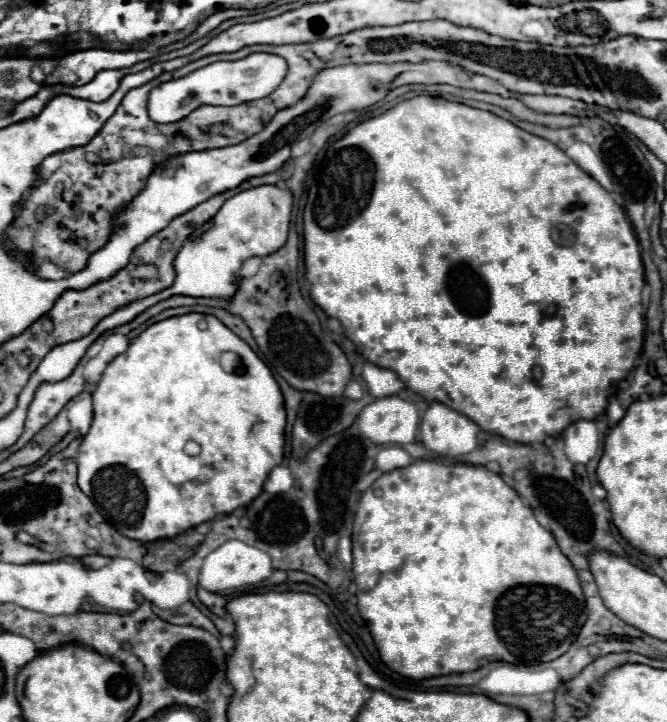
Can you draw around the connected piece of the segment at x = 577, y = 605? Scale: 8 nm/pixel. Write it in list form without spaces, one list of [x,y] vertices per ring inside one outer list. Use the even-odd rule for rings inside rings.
[[[414,461],[404,469],[394,469],[384,473],[374,485],[360,497],[358,511],[354,517],[352,532],[352,553],[354,553],[354,583],[358,587],[358,611],[368,623],[372,639],[378,645],[380,659],[396,673],[420,681],[438,677],[444,673],[464,673],[482,667],[486,661],[508,661],[516,665],[534,665],[542,661],[558,659],[568,651],[576,641],[582,625],[586,623],[586,601],[582,595],[580,581],[572,563],[560,553],[556,539],[546,531],[534,517],[532,509],[526,507],[518,493],[504,483],[504,479],[484,467],[476,465],[440,465],[432,461]],[[374,489],[380,489],[382,495],[376,497]]]

